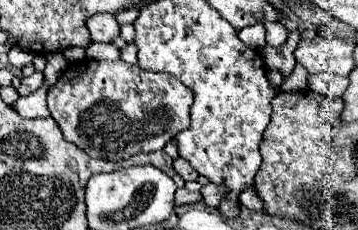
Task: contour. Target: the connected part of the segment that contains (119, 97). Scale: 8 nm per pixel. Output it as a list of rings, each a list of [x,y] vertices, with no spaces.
[[[125,61],[73,63],[49,91],[47,105],[65,139],[89,153],[93,159],[123,161],[137,153],[161,151],[189,127],[193,93],[171,75],[141,71]]]

